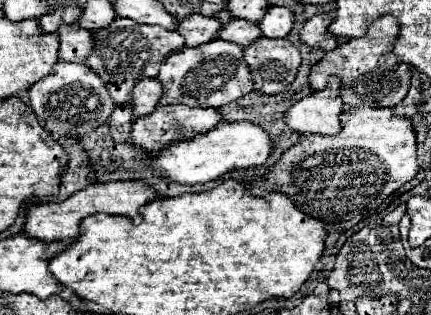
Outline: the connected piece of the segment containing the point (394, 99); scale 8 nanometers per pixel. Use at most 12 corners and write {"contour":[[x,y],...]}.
{"contour":[[376,20],[312,66],[310,86],[340,76],[348,106],[396,106],[412,68],[392,54],[400,22]]}

